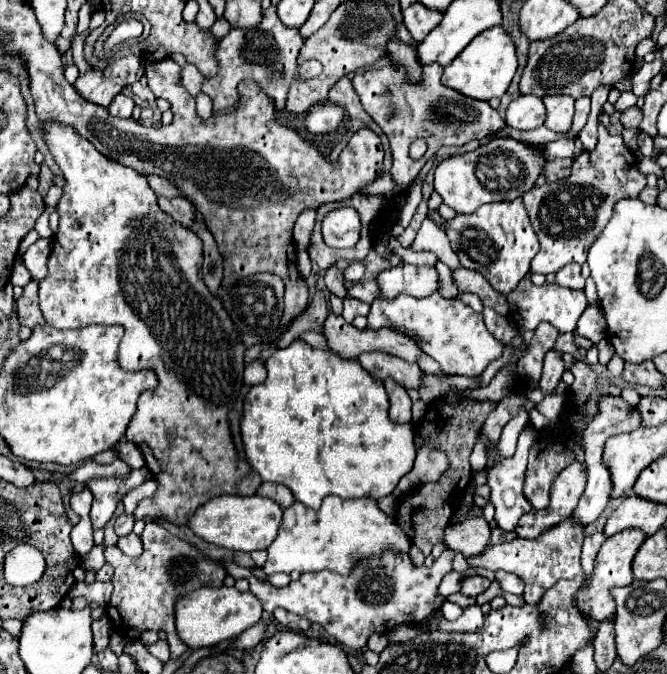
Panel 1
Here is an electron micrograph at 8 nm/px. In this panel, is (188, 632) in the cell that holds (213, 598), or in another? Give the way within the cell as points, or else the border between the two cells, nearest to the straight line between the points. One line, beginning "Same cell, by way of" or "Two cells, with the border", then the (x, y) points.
Same cell, by way of (205, 616)

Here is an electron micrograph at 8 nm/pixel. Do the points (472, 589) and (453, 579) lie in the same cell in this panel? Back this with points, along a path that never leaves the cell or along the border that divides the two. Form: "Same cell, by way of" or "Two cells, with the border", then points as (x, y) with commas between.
Two cells, with the border (461, 592), (461, 584), (463, 583), (463, 580), (465, 578), (470, 578), (473, 576), (484, 576), (492, 580)

